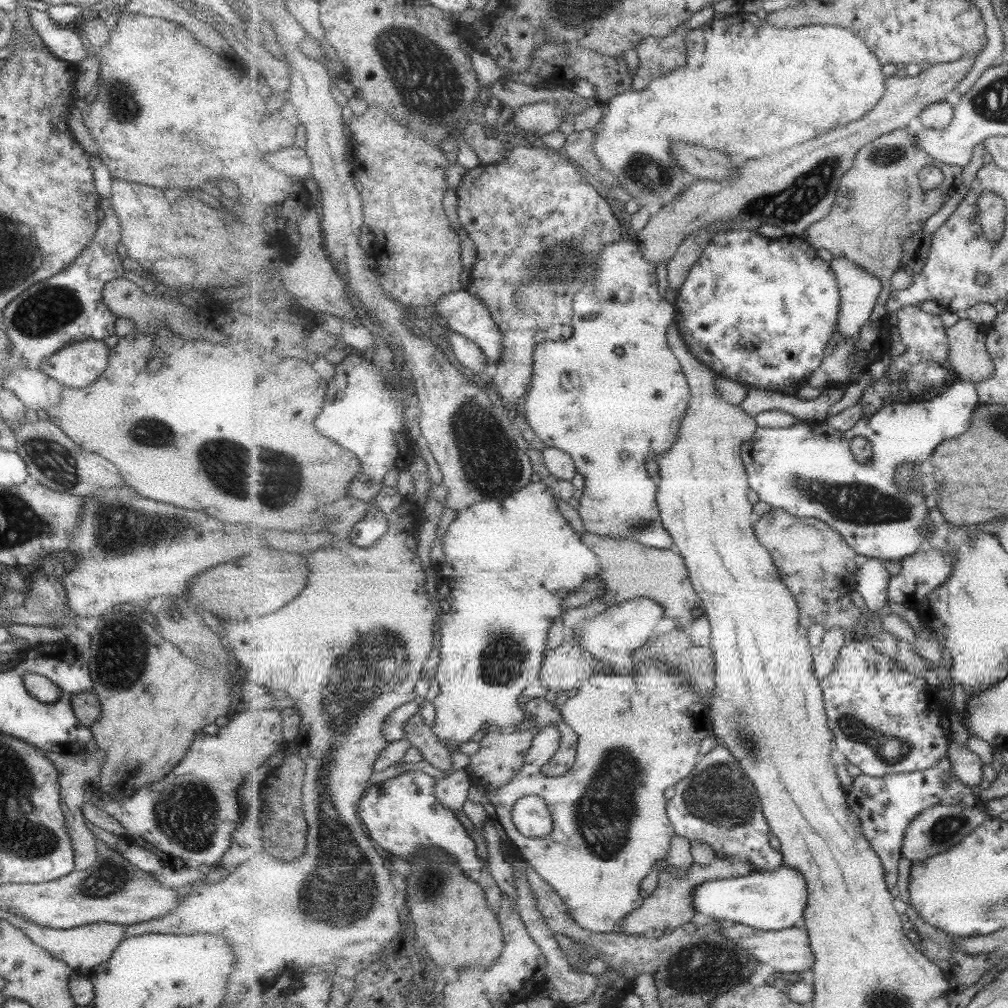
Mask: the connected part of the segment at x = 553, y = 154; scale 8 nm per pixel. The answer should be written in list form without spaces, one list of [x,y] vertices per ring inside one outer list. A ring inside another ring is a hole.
[[[538,144],[509,148],[504,156],[506,156],[506,159],[500,163],[481,164],[477,168],[469,169],[456,191],[461,226],[469,231],[470,237],[478,247],[478,259],[471,270],[473,272],[473,282],[469,283],[468,291],[475,294],[489,307],[491,316],[494,316],[499,330],[502,330],[504,351],[500,361],[496,364],[496,374],[493,377],[493,382],[496,398],[512,408],[521,398],[525,398],[534,380],[534,354],[537,345],[545,341],[563,340],[574,333],[572,318],[574,317],[576,295],[595,277],[604,246],[613,244],[623,237],[621,236],[621,222],[611,210],[611,205],[607,204],[603,191],[589,175],[581,171],[580,167],[576,168],[578,165],[574,162],[569,163],[567,158],[563,156],[562,151],[545,148],[543,145]]]

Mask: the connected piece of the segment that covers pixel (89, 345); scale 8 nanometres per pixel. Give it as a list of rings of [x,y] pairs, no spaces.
[[[87,339],[81,342],[68,342],[61,350],[56,350],[55,354],[47,356],[43,362],[40,362],[37,370],[50,376],[63,387],[81,389],[95,382],[95,379],[105,370],[108,352],[109,349],[103,341]]]

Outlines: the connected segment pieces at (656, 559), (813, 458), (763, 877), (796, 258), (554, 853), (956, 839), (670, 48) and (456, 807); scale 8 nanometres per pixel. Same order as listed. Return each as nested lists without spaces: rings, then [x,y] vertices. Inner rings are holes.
[[[587,530],[578,535],[600,558],[598,576],[606,584],[606,591],[601,599],[607,606],[639,597],[654,598],[663,606],[665,618],[673,620],[676,627],[683,630],[691,626],[691,622],[695,622],[699,616],[707,614],[702,598],[692,585],[685,559],[678,551],[645,546],[635,539],[611,539]]]
[[[957,380],[929,401],[912,400],[907,404],[893,402],[847,430],[839,430],[828,421],[798,421],[789,428],[758,427],[753,442],[742,454],[753,498],[768,503],[773,510],[783,509],[795,516],[824,520],[834,527],[858,554],[900,562],[903,558],[917,553],[919,549],[926,548],[927,540],[937,528],[929,517],[931,506],[925,497],[923,486],[908,488],[903,492],[899,484],[894,484],[897,467],[909,463],[912,468],[922,468],[928,464],[939,444],[957,438],[969,430],[974,410],[980,404],[976,383]],[[855,436],[864,436],[871,442],[873,455],[865,464],[859,464],[849,448]]]
[[[786,865],[767,872],[755,870],[747,876],[737,878],[705,881],[694,890],[694,907],[698,912],[703,912],[713,919],[729,920],[765,931],[794,927],[799,920],[803,920],[807,905],[808,884],[805,877],[798,870]]]
[[[739,229],[715,232],[714,237],[705,244],[705,250],[701,258],[694,264],[689,277],[681,289],[678,289],[679,296],[675,302],[678,329],[682,331],[683,338],[690,347],[690,351],[699,359],[702,359],[707,366],[711,367],[718,376],[729,380],[743,383],[747,387],[759,388],[761,390],[775,391],[786,386],[802,386],[806,379],[822,365],[827,355],[827,344],[833,338],[833,332],[837,330],[839,320],[839,282],[835,278],[835,272],[823,258],[819,258],[817,249],[810,245],[802,236],[784,234],[777,238],[766,238],[755,230]]]
[[[653,660],[651,664],[643,664],[643,662],[640,662],[639,667],[639,674],[635,676],[633,675],[619,675],[616,672],[609,674],[609,675],[595,675],[592,676],[589,679],[586,679],[582,682],[582,685],[580,688],[575,691],[571,698],[568,698],[560,707],[560,711],[562,712],[564,721],[569,724],[569,726],[572,726],[573,729],[575,729],[575,732],[578,734],[578,752],[576,756],[575,764],[573,765],[573,768],[567,772],[567,774],[564,774],[561,777],[548,777],[545,776],[542,773],[542,766],[539,766],[537,762],[527,762],[527,757],[525,757],[525,764],[521,771],[517,772],[518,775],[513,775],[509,780],[508,783],[505,786],[502,786],[503,788],[497,788],[497,790],[491,790],[489,792],[489,803],[484,805],[488,816],[487,818],[493,823],[494,828],[498,832],[498,836],[519,850],[519,852],[522,854],[523,860],[528,862],[528,864],[532,864],[534,866],[534,869],[538,871],[539,874],[542,875],[543,878],[546,879],[546,881],[553,886],[559,893],[559,896],[566,902],[566,905],[568,906],[568,910],[570,911],[570,915],[583,927],[589,930],[592,930],[593,932],[600,932],[600,933],[617,933],[621,932],[621,924],[623,921],[625,921],[626,915],[629,913],[633,913],[634,910],[637,910],[643,903],[644,898],[642,895],[642,882],[647,878],[647,876],[650,875],[650,872],[654,869],[654,866],[659,864],[660,861],[665,860],[668,857],[668,854],[670,853],[670,848],[672,845],[672,837],[676,833],[676,830],[674,829],[674,825],[671,822],[670,815],[667,812],[667,803],[668,800],[666,799],[666,791],[668,789],[671,789],[672,787],[675,787],[678,782],[681,782],[685,780],[687,777],[690,776],[690,774],[695,770],[695,767],[699,764],[699,761],[701,760],[701,754],[699,753],[699,750],[701,750],[701,742],[703,742],[703,738],[707,738],[707,736],[715,736],[714,730],[713,730],[713,724],[711,724],[711,718],[709,718],[709,714],[705,714],[705,702],[699,702],[699,696],[697,696],[697,692],[691,688],[691,686],[687,686],[687,684],[681,684],[681,678],[677,678],[677,674],[673,674],[673,668],[670,668],[666,662],[657,662],[657,660]],[[526,796],[541,796],[543,800],[548,804],[549,810],[551,811],[553,822],[554,822],[554,829],[551,831],[551,834],[549,836],[543,836],[541,838],[535,838],[535,837],[529,837],[523,833],[520,832],[516,824],[514,823],[513,819],[513,808],[515,806],[515,803]]]
[[[982,803],[975,807],[952,807],[947,805],[932,806],[926,812],[915,817],[906,830],[903,841],[902,856],[912,862],[912,866],[924,858],[934,857],[947,852],[952,846],[958,845],[967,835],[982,825],[989,815]]]
[[[684,24],[679,27],[675,33],[661,38],[661,37],[649,37],[643,39],[638,45],[638,68],[633,75],[633,86],[630,86],[632,91],[640,91],[649,86],[649,83],[658,76],[667,74],[675,68],[681,68],[687,64],[687,58],[689,58],[689,49],[687,49],[686,37],[691,30],[687,30]]]
[[[464,769],[455,771],[442,780],[437,780],[435,790],[438,799],[452,811],[462,811],[467,794],[469,794],[470,780],[468,772],[465,772]]]

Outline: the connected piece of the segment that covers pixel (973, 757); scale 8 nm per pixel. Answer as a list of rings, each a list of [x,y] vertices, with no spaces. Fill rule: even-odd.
[[[951,741],[949,755],[954,763],[954,770],[950,774],[950,778],[947,778],[946,783],[950,783],[949,779],[957,779],[964,786],[970,788],[977,786],[983,780],[983,760],[975,752],[971,752],[966,743],[961,745]]]

